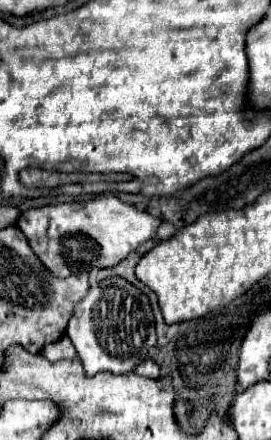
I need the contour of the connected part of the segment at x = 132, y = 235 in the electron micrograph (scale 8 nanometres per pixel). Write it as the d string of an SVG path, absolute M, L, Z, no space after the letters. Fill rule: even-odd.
M100 197L88 203L46 205L24 211L18 219L18 229L28 239L36 257L54 277L68 277L78 271L106 269L118 265L146 241L156 239L160 217L144 209L128 205L118 197Z

